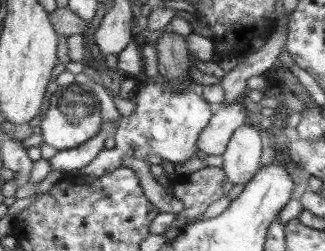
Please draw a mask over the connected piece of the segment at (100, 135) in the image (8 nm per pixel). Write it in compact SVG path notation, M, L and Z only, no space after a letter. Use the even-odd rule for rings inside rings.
M113 121L102 122L100 129L87 141L77 148L57 151L48 160L51 171L62 173L63 171L77 172L81 168L86 168L97 157L97 154L104 150L103 143L109 134L114 132L117 123Z

